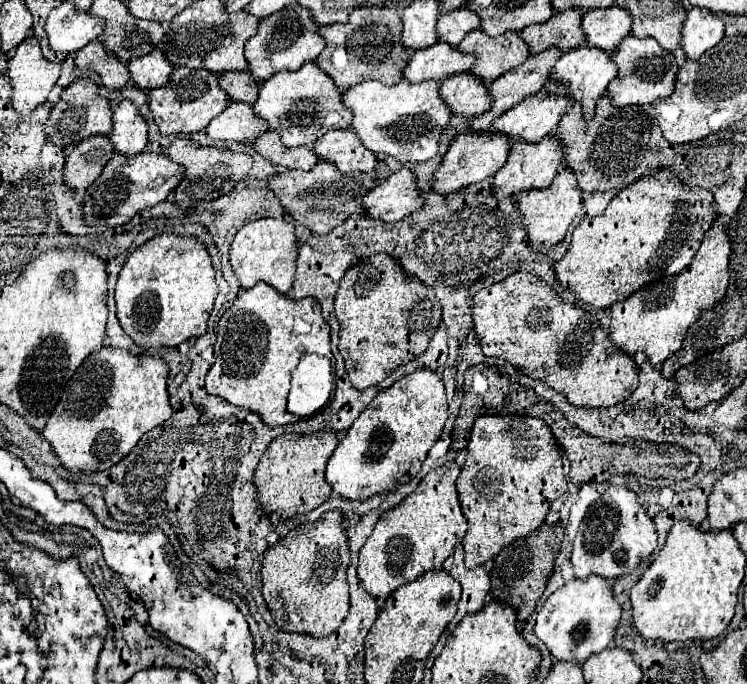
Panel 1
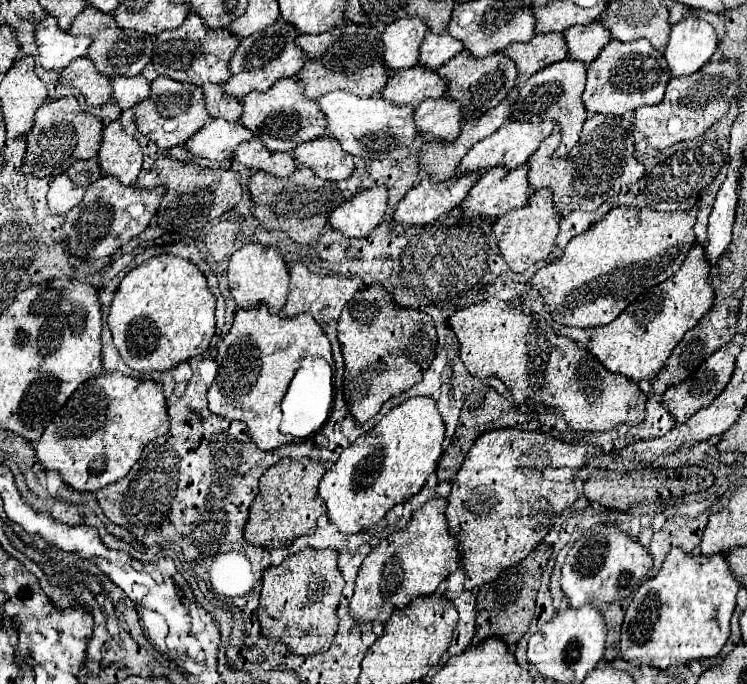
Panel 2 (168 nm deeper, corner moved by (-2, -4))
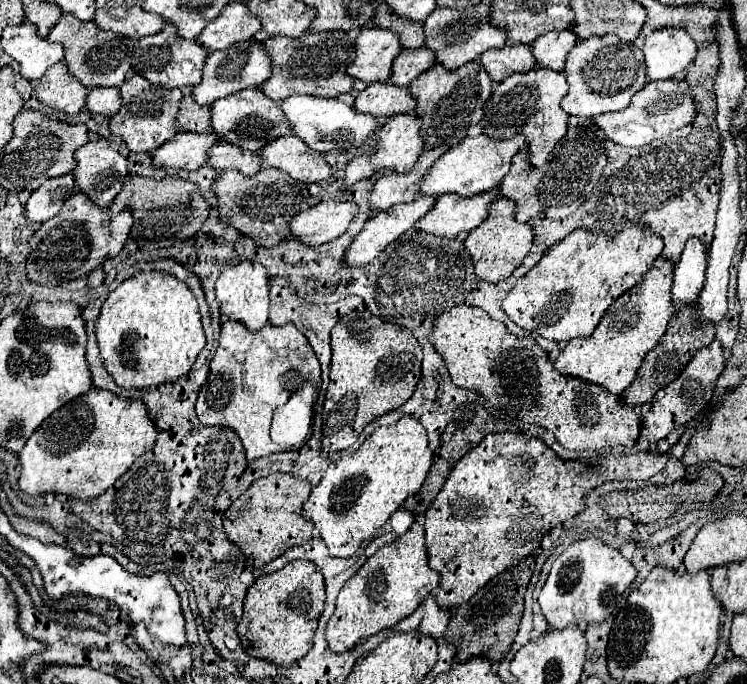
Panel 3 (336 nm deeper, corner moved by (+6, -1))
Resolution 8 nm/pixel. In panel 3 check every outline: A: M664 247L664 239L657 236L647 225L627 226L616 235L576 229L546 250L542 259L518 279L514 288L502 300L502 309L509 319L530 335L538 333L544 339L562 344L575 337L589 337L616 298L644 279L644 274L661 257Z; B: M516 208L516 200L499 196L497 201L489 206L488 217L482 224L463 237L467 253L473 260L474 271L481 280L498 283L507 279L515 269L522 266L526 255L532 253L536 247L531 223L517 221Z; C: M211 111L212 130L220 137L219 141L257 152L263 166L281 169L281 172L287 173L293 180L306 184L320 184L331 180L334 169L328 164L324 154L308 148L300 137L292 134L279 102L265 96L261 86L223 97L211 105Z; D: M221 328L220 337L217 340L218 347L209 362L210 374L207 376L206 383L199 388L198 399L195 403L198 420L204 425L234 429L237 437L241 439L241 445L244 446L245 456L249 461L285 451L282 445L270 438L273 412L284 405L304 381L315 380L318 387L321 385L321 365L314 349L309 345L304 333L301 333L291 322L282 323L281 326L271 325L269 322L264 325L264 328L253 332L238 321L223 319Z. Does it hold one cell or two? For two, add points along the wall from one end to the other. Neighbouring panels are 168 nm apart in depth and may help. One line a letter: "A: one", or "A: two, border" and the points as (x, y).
A: one
B: one
C: two, border (291, 133), (270, 140), (257, 152)
D: one

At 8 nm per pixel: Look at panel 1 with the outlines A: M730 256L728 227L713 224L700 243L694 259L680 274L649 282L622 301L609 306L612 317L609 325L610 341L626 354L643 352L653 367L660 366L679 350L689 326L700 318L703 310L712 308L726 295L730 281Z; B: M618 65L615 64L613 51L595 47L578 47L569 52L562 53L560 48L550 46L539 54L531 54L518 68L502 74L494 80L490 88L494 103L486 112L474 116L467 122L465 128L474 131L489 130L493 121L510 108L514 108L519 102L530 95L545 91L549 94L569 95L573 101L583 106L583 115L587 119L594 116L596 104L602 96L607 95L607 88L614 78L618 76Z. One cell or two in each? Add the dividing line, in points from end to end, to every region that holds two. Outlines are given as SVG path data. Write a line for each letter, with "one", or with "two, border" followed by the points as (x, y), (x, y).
A: one
B: two, border (562, 53), (555, 62), (549, 78), (542, 85), (543, 90)

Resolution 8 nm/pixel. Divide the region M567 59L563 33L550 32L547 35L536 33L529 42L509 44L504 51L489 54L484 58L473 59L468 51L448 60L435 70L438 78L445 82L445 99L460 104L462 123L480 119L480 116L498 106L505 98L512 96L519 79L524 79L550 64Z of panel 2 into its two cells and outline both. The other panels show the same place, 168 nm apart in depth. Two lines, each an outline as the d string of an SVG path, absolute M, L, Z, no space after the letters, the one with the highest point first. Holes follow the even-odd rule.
M536 33L529 42L509 44L505 56L516 64L518 79L524 79L550 64L567 59L563 33Z
M462 51L448 60L448 63L440 65L435 72L445 82L445 99L455 100L460 104L462 123L480 119L480 116L498 106L505 98L512 96L519 82L516 64L505 56L504 51L480 59L473 59L468 51Z

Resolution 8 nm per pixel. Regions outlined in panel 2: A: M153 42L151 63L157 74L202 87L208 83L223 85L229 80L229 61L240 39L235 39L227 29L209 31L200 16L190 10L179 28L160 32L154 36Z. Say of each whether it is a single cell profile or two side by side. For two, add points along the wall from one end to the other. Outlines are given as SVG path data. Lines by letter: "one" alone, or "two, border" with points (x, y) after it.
A: one

